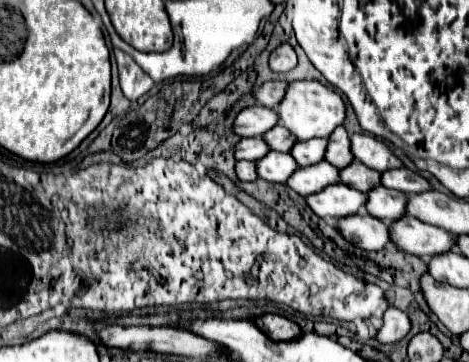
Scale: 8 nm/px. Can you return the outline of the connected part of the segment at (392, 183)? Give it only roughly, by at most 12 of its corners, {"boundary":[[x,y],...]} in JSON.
{"boundary":[[405,167],[381,175],[381,185],[405,195],[431,189],[425,177]]}

